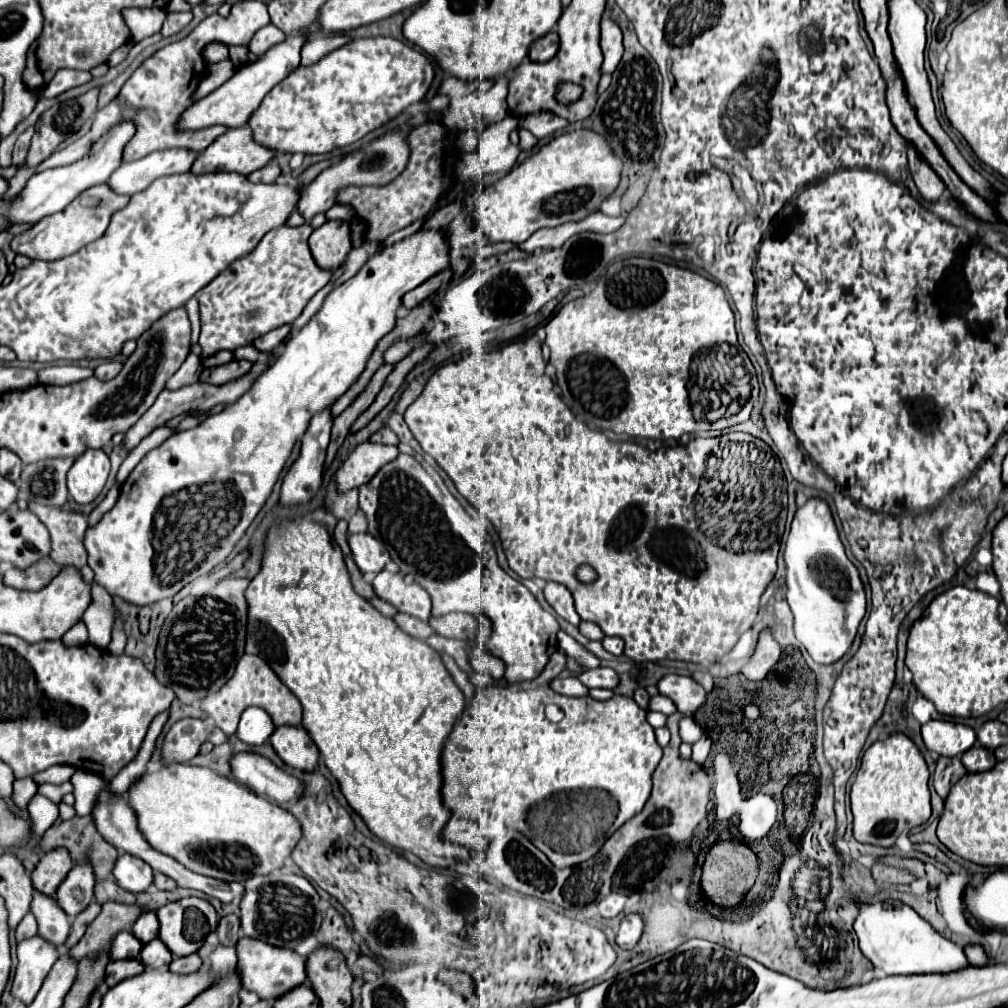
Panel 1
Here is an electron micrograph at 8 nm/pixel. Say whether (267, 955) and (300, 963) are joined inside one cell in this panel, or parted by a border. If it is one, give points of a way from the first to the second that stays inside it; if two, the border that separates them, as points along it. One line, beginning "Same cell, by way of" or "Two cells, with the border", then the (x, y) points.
Same cell, by way of (284, 959)

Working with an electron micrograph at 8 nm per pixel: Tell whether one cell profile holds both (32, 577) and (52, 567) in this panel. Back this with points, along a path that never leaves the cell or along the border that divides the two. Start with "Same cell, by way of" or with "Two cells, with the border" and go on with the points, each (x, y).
Same cell, by way of (42, 571)

